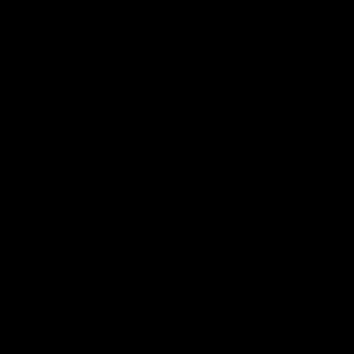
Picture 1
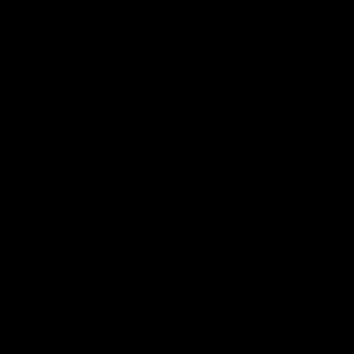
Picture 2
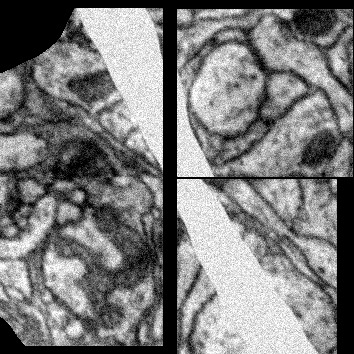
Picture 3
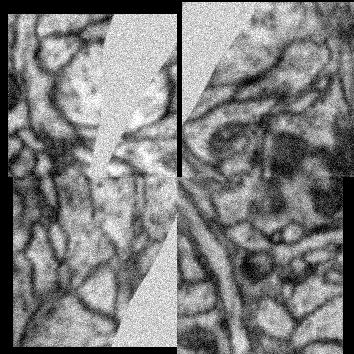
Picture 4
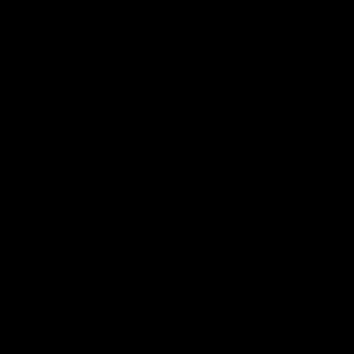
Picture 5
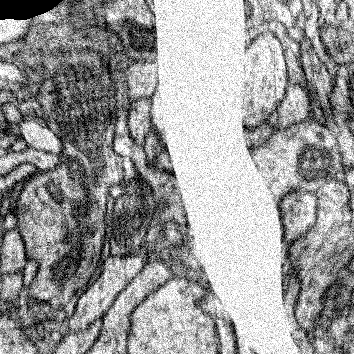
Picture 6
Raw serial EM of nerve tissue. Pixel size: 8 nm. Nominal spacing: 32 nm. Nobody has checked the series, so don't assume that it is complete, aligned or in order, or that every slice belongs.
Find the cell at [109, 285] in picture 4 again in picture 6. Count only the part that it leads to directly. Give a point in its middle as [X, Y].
[298, 209]

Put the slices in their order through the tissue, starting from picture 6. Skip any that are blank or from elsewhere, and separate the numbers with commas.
6, 3, 4

